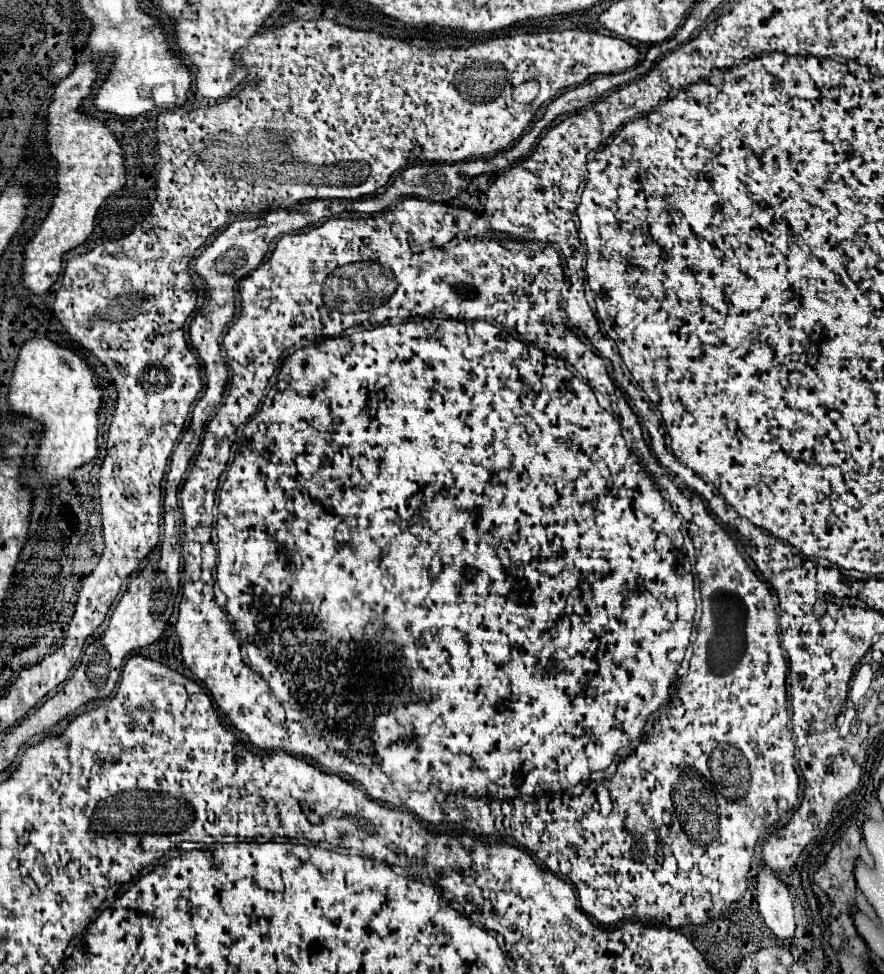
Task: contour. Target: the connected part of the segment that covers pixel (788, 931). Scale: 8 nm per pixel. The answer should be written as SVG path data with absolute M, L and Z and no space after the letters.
M765 865L761 867L757 877L757 903L761 917L775 933L775 937L781 941L791 941L795 931L793 899L787 885Z

